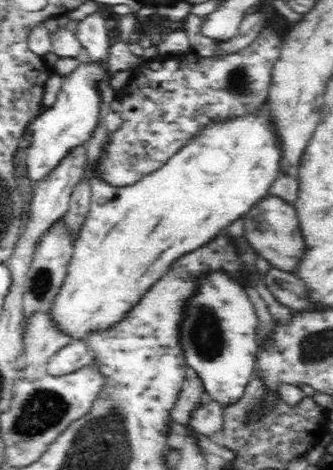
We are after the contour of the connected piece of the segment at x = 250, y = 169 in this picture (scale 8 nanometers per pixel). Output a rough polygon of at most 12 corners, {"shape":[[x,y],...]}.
{"shape":[[275,116],[206,125],[92,202],[50,310],[83,340],[281,174]]}

